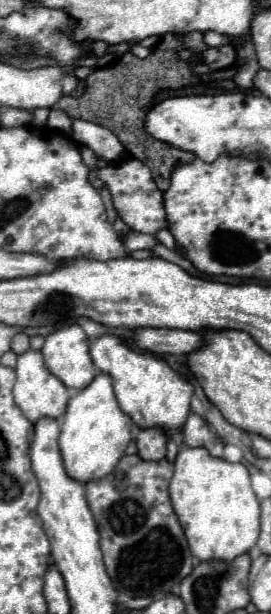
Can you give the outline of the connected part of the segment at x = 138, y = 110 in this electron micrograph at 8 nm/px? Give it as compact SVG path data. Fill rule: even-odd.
M192 32L186 34L184 42L176 40L172 34L166 36L166 44L158 44L156 52L152 52L148 58L140 60L136 56L128 56L128 62L124 58L122 64L118 64L116 68L108 66L108 68L98 68L94 70L88 78L86 78L86 90L80 98L72 98L72 96L62 96L60 102L56 104L56 108L64 110L70 118L80 118L80 120L88 120L94 124L100 124L104 128L110 128L118 140L124 144L124 148L138 160L146 160L148 168L152 170L154 182L158 184L158 188L164 192L170 184L170 172L174 168L176 162L192 162L196 156L192 152L184 152L178 150L170 144L158 142L152 136L148 136L142 130L144 118L146 118L146 110L150 108L154 96L164 90L164 88L182 88L182 86L190 86L196 84L200 78L188 68L188 62L180 60L176 56L176 52L180 48L190 48L194 52L202 52L208 46L202 40L200 32ZM166 152L166 156L164 156ZM150 156L150 162L148 162Z

